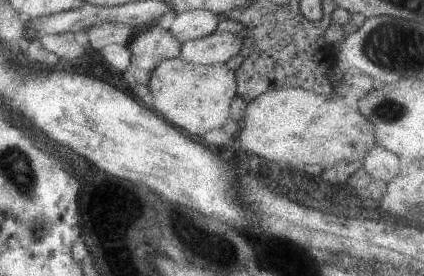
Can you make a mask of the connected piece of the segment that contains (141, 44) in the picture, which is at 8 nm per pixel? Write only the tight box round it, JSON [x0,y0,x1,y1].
[124,22,181,86]

